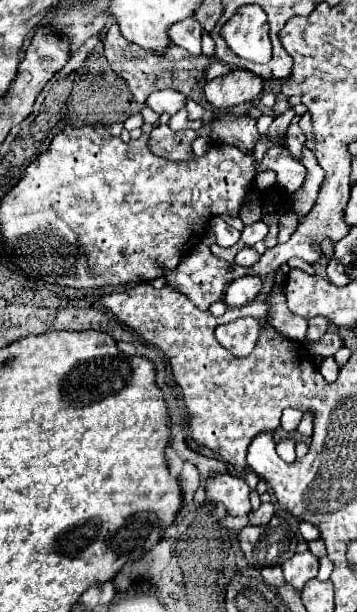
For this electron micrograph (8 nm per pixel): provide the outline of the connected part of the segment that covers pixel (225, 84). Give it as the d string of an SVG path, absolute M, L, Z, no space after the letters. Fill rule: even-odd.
M234 69L232 73L216 77L204 85L206 101L216 109L232 109L236 105L248 103L262 95L262 91L264 79L244 69Z

